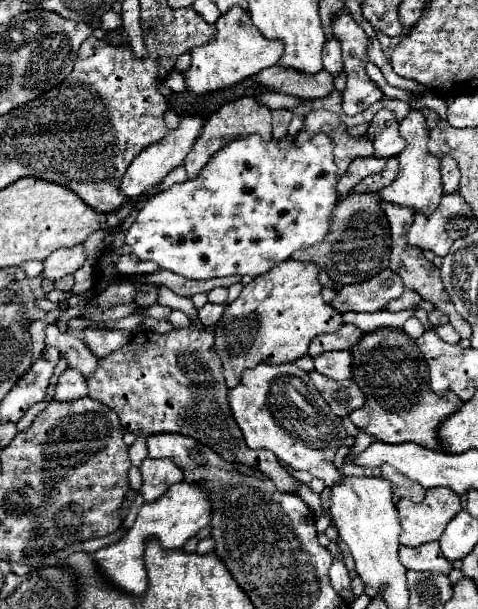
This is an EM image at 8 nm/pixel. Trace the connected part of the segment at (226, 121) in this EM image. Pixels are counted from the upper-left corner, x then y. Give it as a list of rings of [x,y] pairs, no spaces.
[[[242,97],[238,101],[232,101],[228,105],[224,105],[220,111],[216,111],[204,125],[200,137],[196,139],[192,151],[186,155],[184,159],[184,167],[186,167],[186,173],[188,173],[188,179],[196,179],[200,169],[210,161],[210,157],[222,149],[226,145],[226,141],[232,141],[232,139],[238,139],[238,137],[246,137],[246,135],[260,135],[264,141],[270,141],[272,139],[272,111],[268,107],[262,107],[254,101],[254,97]]]

